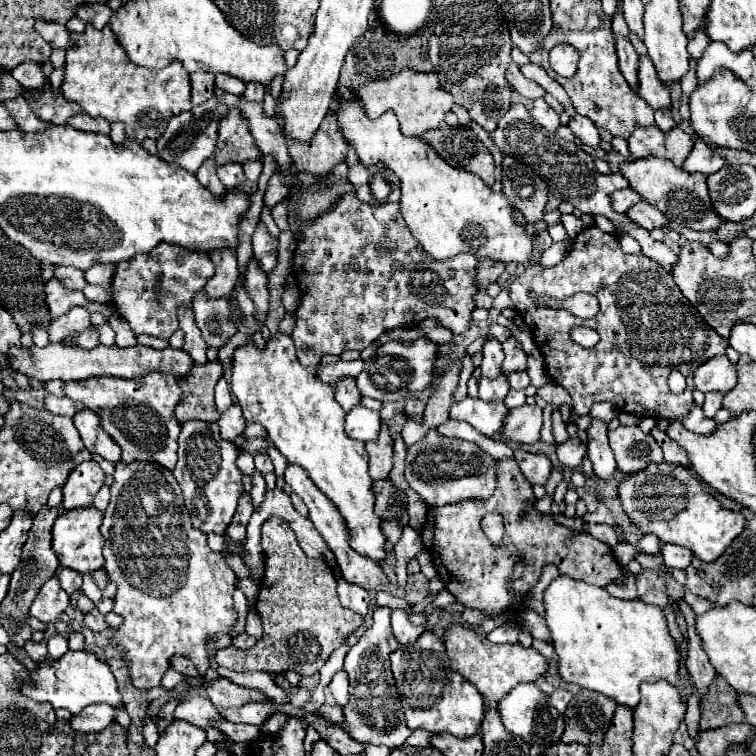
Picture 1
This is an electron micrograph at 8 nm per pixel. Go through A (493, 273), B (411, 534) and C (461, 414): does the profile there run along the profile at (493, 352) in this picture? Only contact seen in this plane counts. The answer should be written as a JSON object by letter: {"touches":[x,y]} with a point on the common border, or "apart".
{"A":"apart","B":"apart","C":"apart"}

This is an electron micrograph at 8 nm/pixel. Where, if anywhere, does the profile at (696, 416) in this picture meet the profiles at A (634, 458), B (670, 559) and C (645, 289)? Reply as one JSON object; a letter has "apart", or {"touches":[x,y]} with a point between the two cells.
{"A":"apart","B":"apart","C":{"touches":[686,413]}}

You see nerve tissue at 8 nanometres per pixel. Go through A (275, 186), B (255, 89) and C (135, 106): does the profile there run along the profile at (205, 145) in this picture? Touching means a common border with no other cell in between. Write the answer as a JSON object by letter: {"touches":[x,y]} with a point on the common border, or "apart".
{"A":"apart","B":"apart","C":{"touches":[169,119]}}

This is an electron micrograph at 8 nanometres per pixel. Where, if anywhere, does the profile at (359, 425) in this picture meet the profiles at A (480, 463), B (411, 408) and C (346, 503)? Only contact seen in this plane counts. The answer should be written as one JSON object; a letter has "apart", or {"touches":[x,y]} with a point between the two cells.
{"A":"apart","B":"apart","C":{"touches":[346,432]}}

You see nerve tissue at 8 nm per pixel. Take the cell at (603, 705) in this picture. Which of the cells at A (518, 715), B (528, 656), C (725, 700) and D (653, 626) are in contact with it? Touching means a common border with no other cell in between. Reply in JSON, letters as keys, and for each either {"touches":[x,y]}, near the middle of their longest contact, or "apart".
{"A":{"touches":[564,726]},"B":"apart","C":"apart","D":{"touches":[601,694]}}

